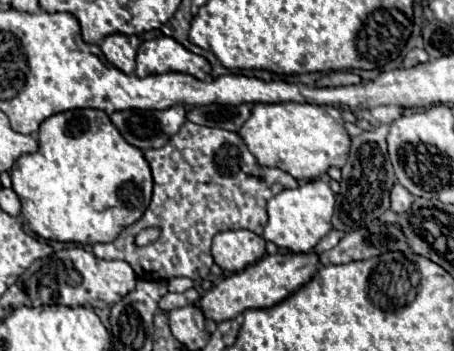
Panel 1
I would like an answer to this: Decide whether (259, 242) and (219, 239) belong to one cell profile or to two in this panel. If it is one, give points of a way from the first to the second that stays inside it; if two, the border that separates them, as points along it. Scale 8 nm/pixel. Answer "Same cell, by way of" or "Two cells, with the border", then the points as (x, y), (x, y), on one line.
Same cell, by way of (253, 245), (247, 252), (231, 241)

